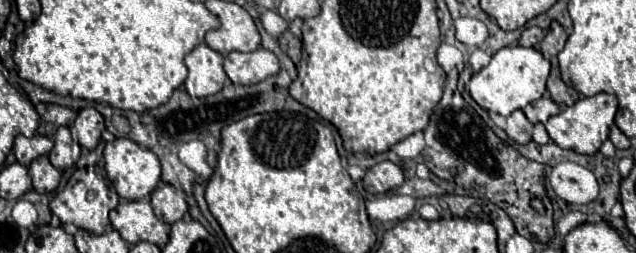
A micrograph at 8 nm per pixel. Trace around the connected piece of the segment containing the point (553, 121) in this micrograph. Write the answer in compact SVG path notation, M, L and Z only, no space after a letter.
M596 94L590 98L582 98L576 104L564 108L560 114L552 116L546 122L546 130L550 138L568 150L574 150L578 154L596 154L602 146L602 142L610 134L610 126L614 124L614 116L618 112L618 102L614 94Z

